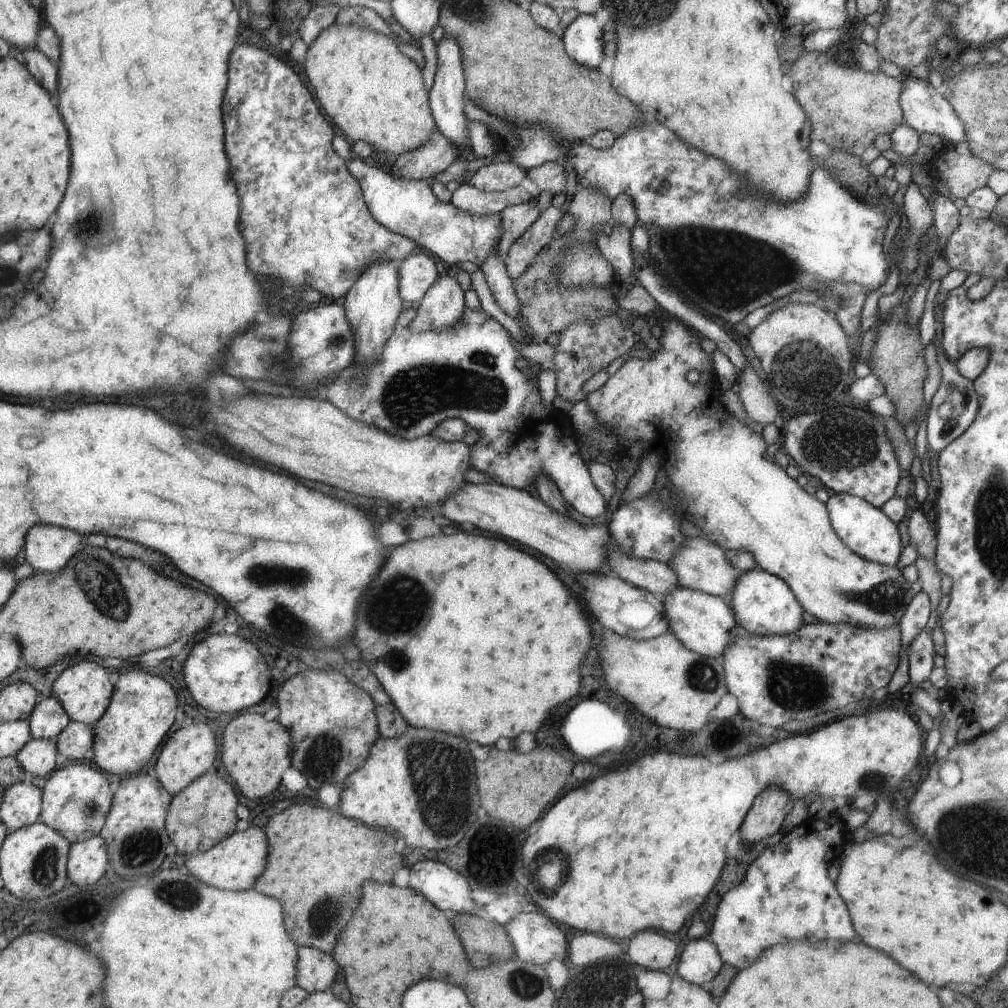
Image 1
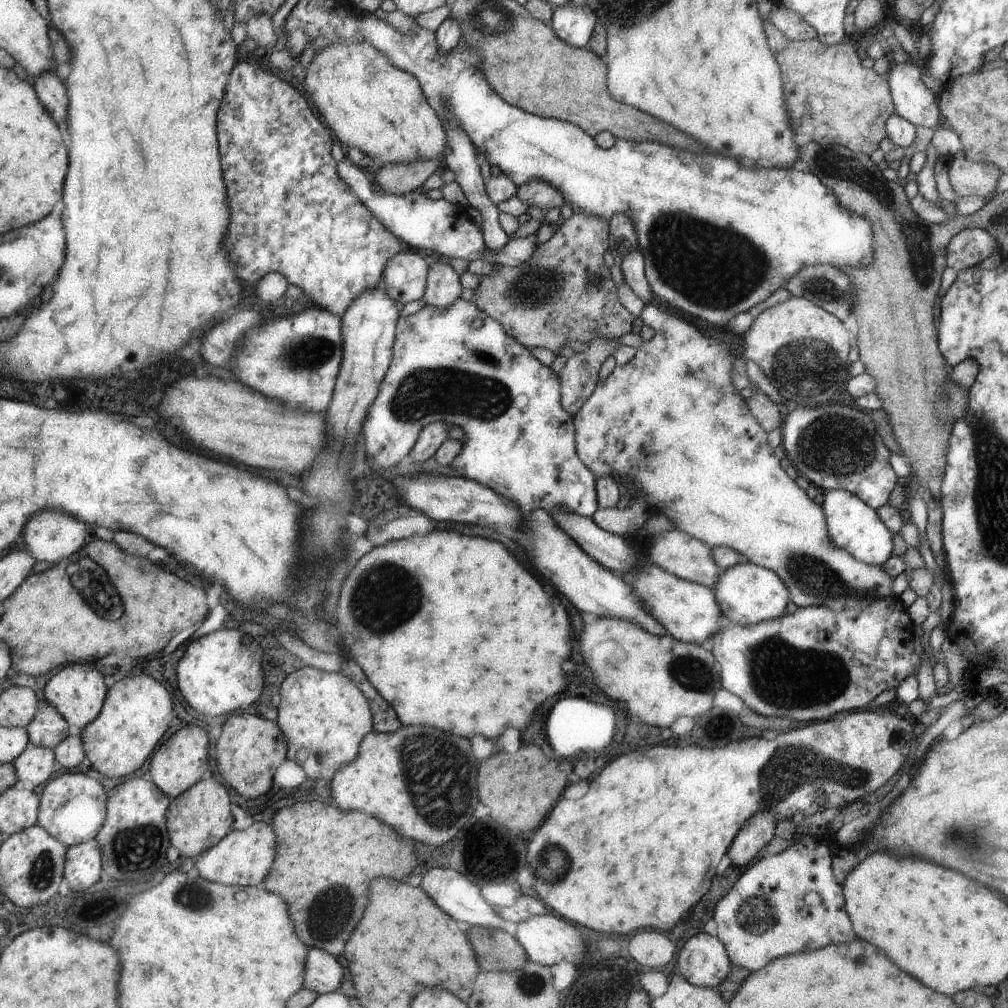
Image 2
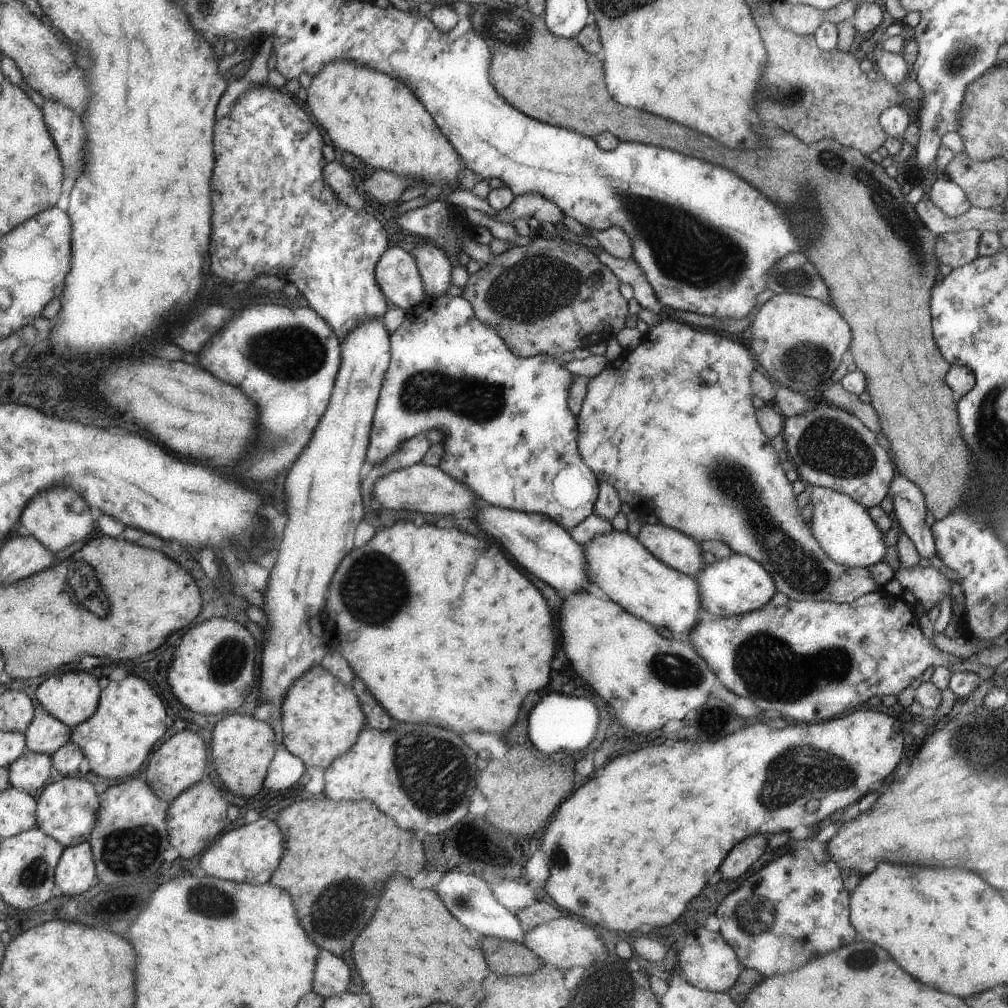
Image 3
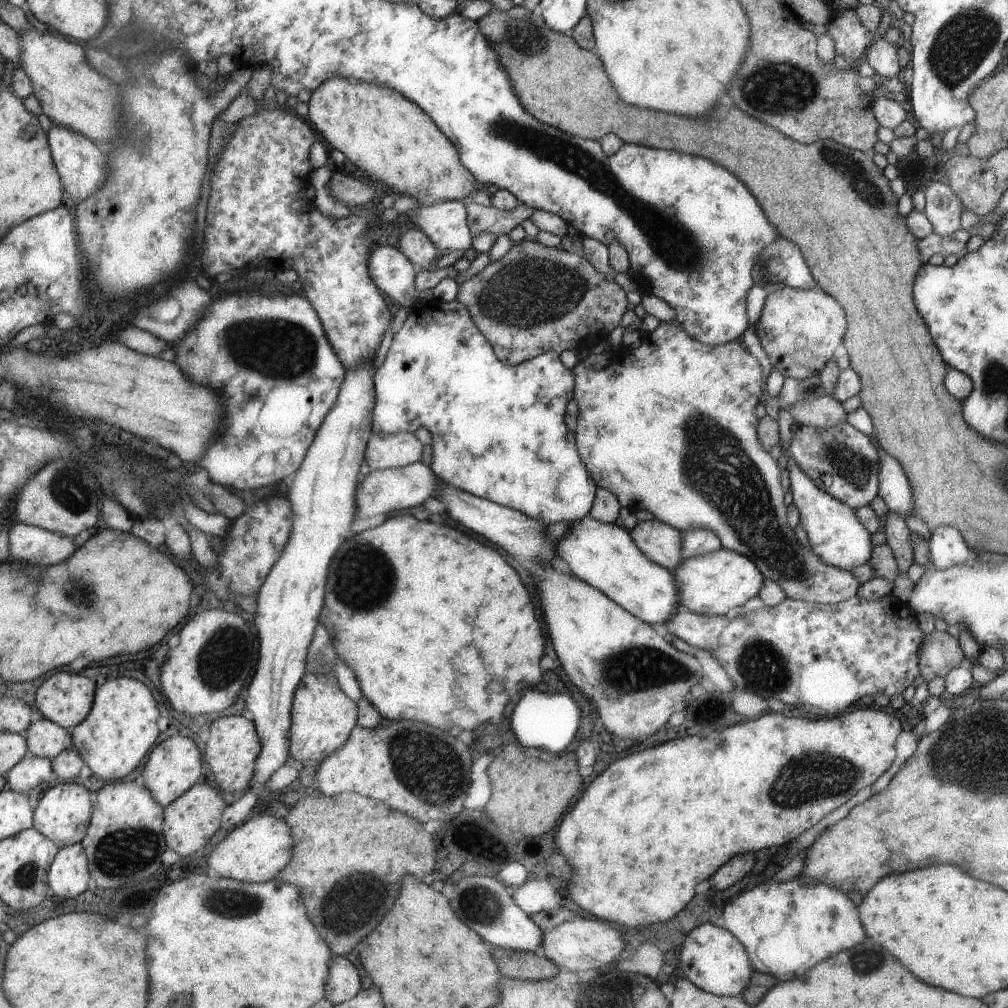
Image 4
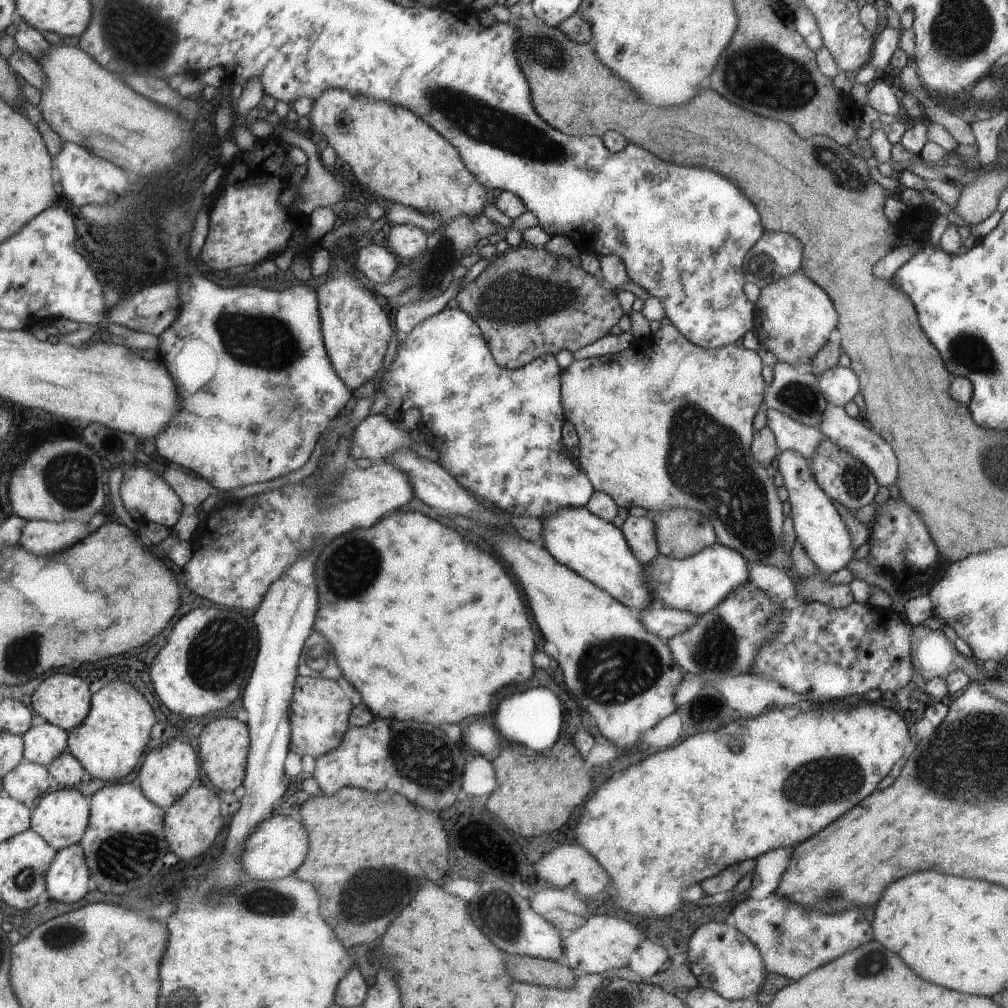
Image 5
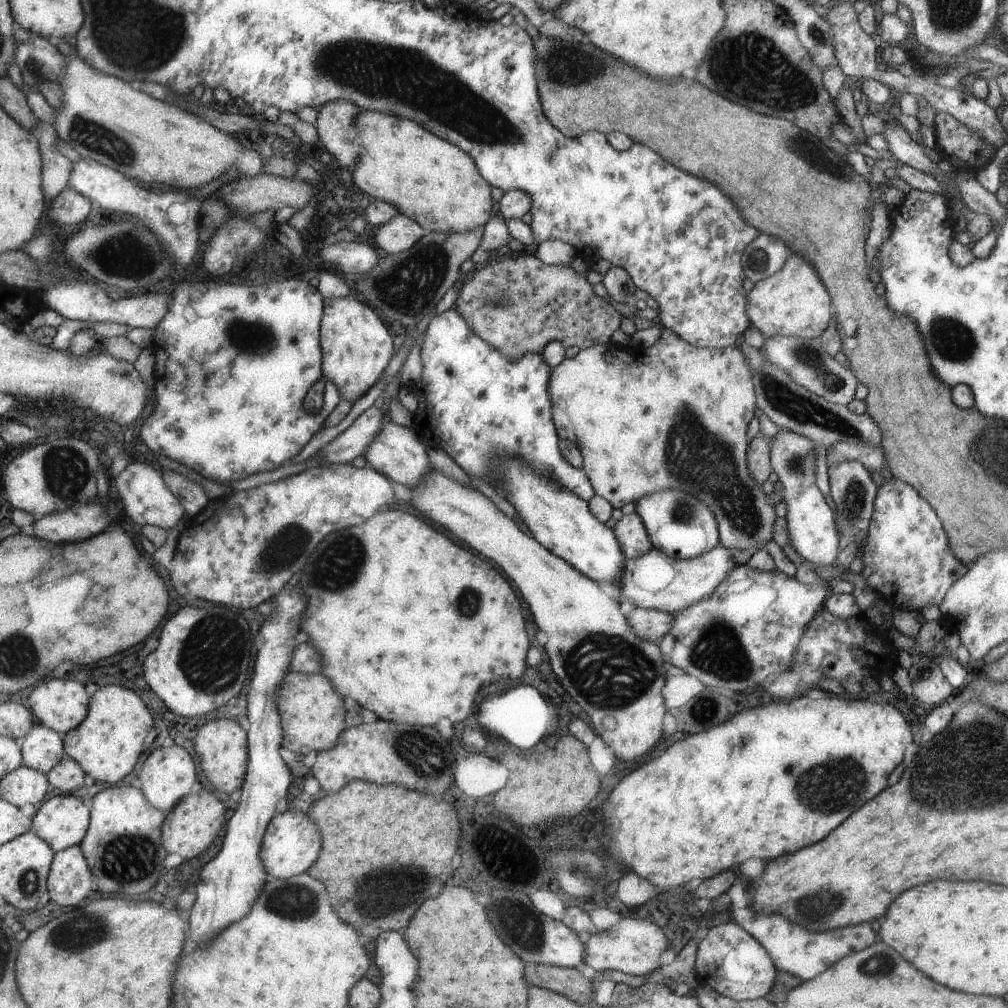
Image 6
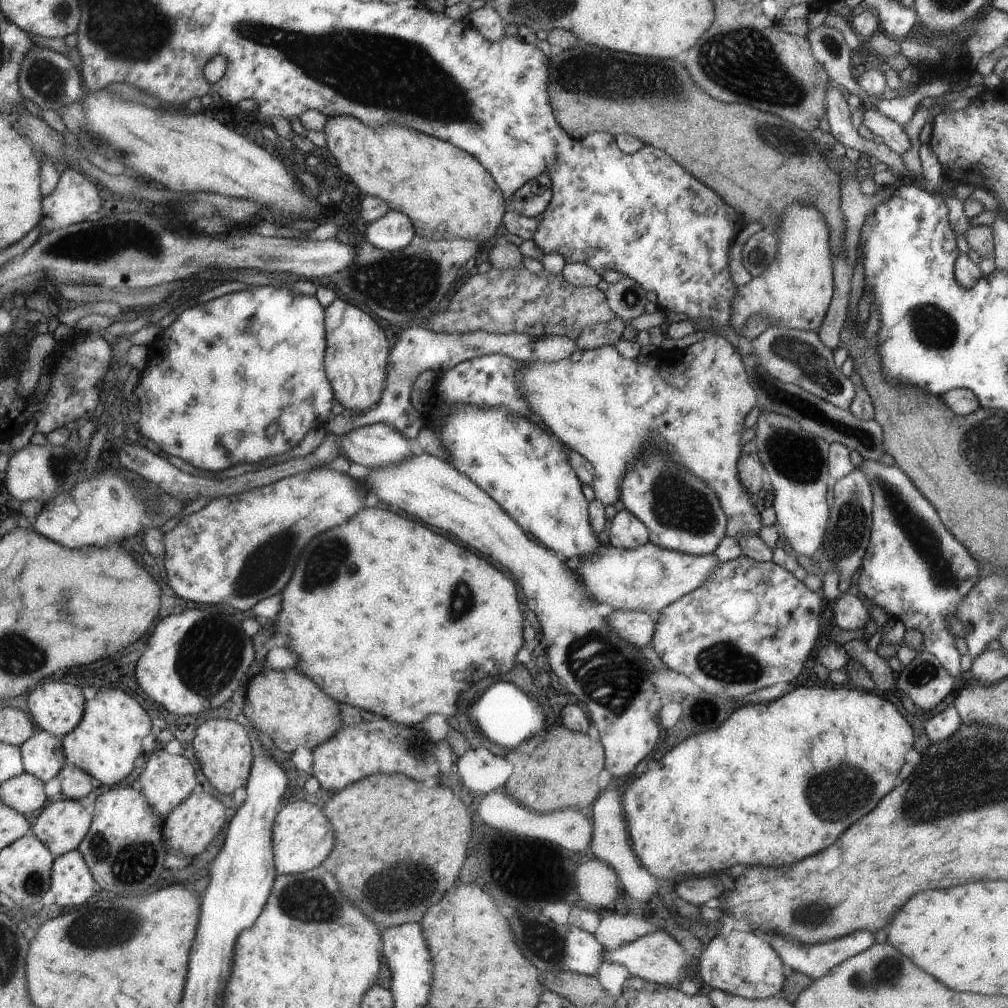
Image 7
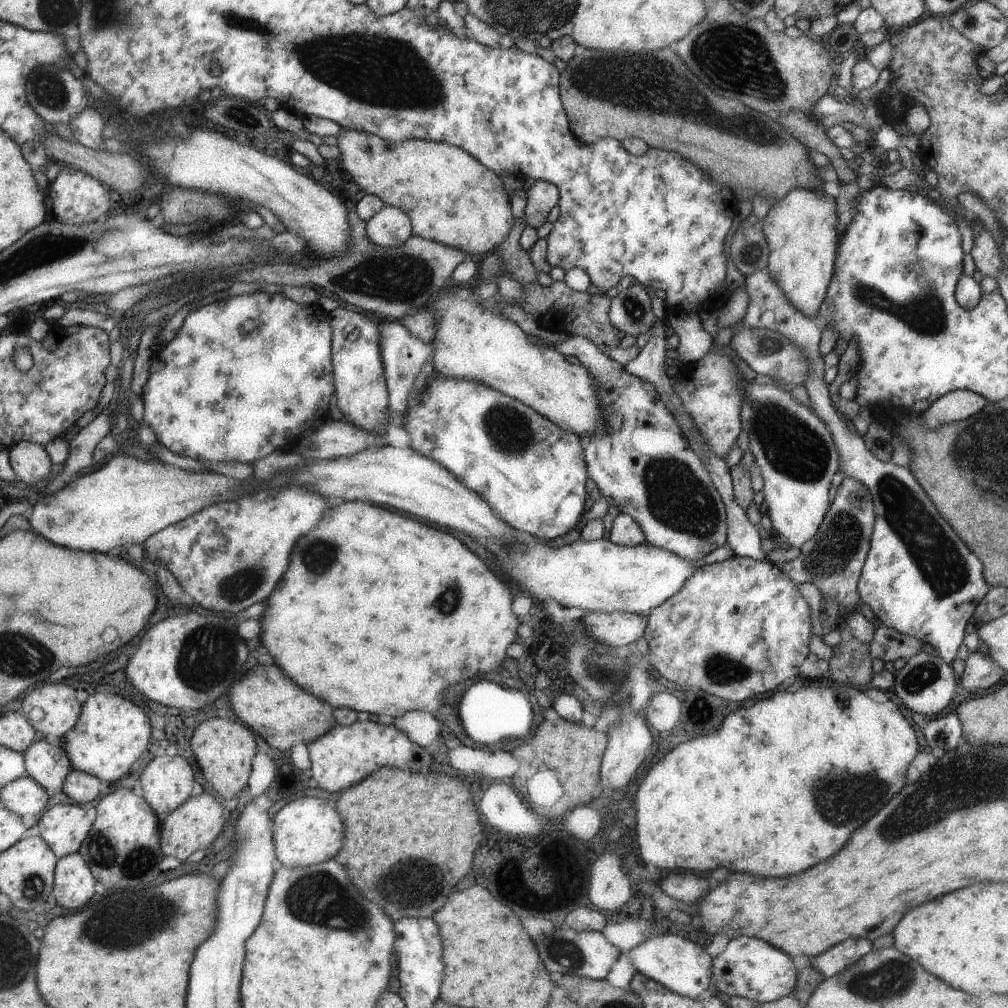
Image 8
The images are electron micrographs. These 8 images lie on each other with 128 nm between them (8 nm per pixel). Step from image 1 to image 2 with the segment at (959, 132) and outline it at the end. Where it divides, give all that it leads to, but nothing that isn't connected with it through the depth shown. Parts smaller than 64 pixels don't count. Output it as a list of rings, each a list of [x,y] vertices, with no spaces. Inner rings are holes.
[[[890,61],[889,66],[885,79],[894,112],[916,127],[935,129],[943,124],[938,106],[933,102],[933,92],[919,80],[922,70],[911,62],[901,64]]]

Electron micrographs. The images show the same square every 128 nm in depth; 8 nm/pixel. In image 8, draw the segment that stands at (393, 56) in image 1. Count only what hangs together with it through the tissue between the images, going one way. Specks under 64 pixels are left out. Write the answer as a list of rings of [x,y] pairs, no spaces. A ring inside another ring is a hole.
[[[345,130],[336,137],[343,170],[357,183],[358,188],[375,196],[384,205],[394,206],[406,212],[410,217],[411,231],[415,236],[438,242],[441,245],[461,249],[471,256],[478,256],[493,251],[503,242],[513,224],[513,211],[509,210],[509,198],[503,190],[503,184],[494,171],[481,166],[478,159],[467,152],[423,140],[404,140],[402,143],[387,141],[364,133],[363,131]]]

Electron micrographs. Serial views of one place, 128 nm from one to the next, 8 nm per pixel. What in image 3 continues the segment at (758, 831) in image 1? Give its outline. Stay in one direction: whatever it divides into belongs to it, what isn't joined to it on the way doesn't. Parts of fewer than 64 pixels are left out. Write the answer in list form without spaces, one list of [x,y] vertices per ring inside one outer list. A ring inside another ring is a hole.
[[[760,833],[743,838],[743,841],[740,841],[730,854],[727,854],[727,860],[723,862],[723,866],[719,866],[721,879],[735,880],[739,876],[744,876],[750,866],[766,850],[767,844],[767,836]]]

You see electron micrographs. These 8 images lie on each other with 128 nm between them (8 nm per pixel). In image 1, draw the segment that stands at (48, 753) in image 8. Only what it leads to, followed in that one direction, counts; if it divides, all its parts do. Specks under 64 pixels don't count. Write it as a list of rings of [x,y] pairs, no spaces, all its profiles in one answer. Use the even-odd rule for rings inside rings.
[[[51,694],[50,697],[41,697],[29,721],[33,739],[55,739],[72,720],[62,702]]]

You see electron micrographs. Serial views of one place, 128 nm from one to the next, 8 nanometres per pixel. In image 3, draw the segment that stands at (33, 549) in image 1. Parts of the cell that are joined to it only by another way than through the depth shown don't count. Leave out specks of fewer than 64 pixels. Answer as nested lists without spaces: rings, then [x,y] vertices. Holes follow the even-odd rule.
[[[57,486],[39,494],[39,498],[35,498],[35,502],[31,502],[31,506],[27,506],[27,510],[23,512],[21,524],[23,530],[27,530],[27,534],[37,538],[53,554],[61,552],[74,542],[84,541],[87,534],[91,534],[95,528],[93,510],[89,508],[87,500],[79,496],[79,492],[65,486]]]

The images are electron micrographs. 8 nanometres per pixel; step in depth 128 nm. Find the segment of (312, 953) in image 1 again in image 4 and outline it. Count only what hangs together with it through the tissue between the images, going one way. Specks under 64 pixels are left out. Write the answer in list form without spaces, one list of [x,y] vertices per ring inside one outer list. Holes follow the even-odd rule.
[[[331,956],[327,966],[327,978],[323,984],[323,999],[331,1004],[349,1000],[360,991],[359,974],[355,966],[343,956]]]

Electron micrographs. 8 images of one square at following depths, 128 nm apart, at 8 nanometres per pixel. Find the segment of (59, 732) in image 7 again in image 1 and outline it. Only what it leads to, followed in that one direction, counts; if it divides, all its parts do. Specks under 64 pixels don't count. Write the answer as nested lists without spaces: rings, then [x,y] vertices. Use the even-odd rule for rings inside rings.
[[[80,662],[65,669],[52,683],[52,694],[57,697],[73,721],[94,725],[112,704],[116,685],[111,684],[109,670],[97,662]]]

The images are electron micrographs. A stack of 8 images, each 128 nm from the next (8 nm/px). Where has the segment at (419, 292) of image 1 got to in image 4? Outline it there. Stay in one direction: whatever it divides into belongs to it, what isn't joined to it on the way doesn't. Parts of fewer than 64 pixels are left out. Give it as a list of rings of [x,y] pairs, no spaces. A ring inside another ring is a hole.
[[[391,246],[377,248],[371,253],[368,264],[371,279],[392,302],[409,309],[418,300],[419,292],[415,290],[417,268],[401,250]]]

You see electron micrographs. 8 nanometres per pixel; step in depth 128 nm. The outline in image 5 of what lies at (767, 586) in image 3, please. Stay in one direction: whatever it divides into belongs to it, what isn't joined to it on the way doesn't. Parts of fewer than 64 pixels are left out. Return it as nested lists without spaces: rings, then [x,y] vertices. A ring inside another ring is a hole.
[[[718,543],[683,559],[663,557],[659,553],[653,562],[644,566],[647,568],[648,583],[655,600],[659,600],[667,608],[697,616],[717,608],[739,585],[745,585],[749,581],[749,566],[742,554]]]

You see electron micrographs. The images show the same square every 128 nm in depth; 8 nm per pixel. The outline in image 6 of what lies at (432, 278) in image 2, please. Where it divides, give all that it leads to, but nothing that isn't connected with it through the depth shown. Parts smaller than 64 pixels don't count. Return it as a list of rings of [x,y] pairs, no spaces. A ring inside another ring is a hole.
[[[397,213],[373,233],[373,245],[379,246],[381,253],[397,254],[413,246],[423,236],[422,227],[403,213]]]

